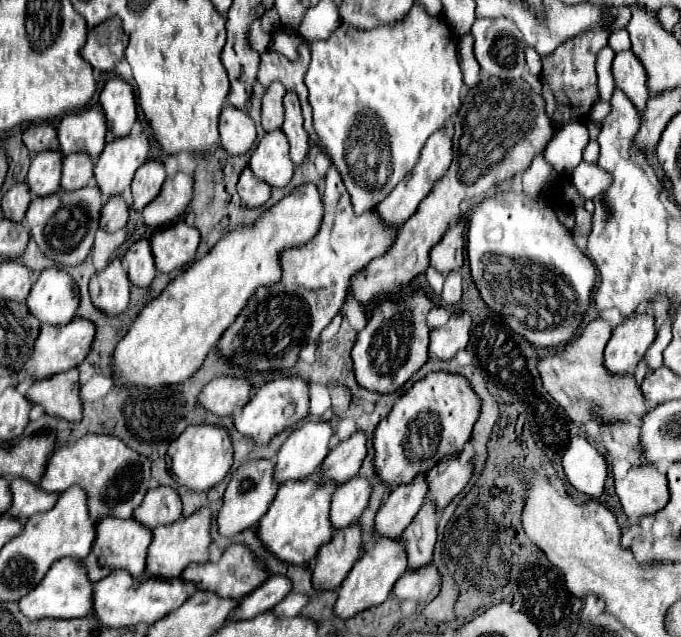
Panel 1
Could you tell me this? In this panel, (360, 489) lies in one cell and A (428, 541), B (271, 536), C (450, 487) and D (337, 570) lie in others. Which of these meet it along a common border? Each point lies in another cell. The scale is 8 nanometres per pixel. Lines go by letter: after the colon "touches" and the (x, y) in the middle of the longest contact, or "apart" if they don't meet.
A: apart
B: touches (330, 509)
C: apart
D: touches (345, 526)

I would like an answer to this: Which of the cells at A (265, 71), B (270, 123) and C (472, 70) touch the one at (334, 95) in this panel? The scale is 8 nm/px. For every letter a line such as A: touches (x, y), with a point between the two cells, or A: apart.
A: touches (308, 93)
B: apart
C: touches (458, 60)

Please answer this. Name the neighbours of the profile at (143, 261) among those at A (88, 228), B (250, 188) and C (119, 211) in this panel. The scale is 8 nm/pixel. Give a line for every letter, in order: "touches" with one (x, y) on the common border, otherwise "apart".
A: apart
B: apart
C: apart

